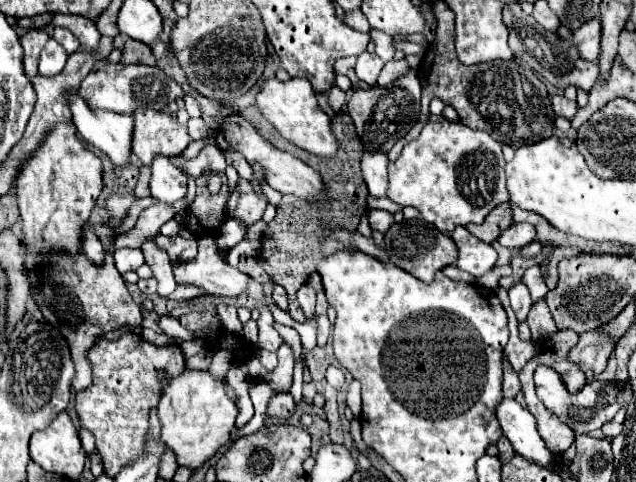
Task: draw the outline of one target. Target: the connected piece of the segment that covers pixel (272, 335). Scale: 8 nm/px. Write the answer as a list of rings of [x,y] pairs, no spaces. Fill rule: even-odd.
[[[261,307],[259,311],[261,311],[261,317],[257,319],[257,325],[259,325],[259,347],[263,347],[267,351],[277,351],[283,345],[283,337],[273,327],[275,319],[273,319],[273,315],[271,315],[271,311],[267,307]]]

